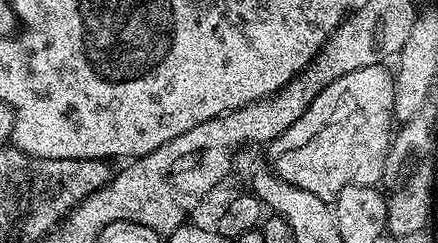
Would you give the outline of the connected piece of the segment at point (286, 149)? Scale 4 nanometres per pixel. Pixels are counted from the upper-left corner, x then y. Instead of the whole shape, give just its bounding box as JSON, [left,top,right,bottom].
[265,65,395,202]

